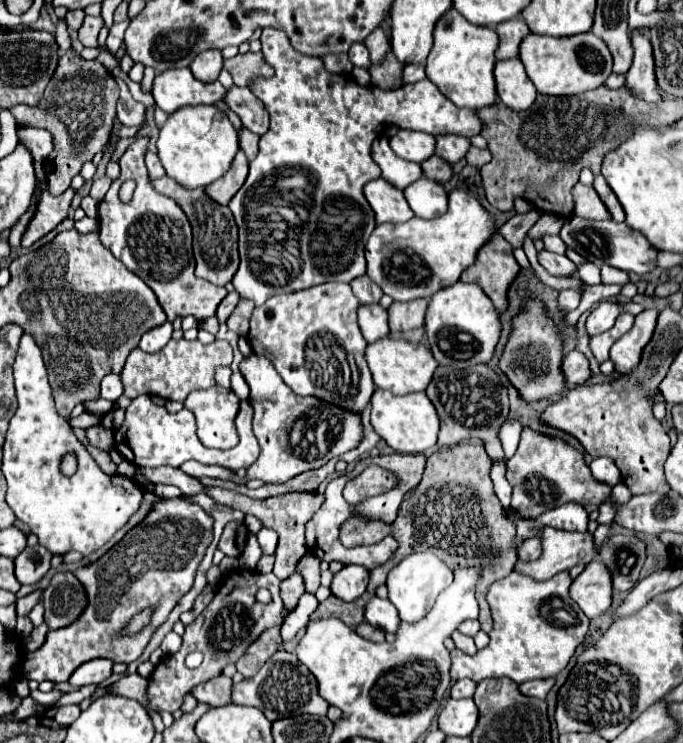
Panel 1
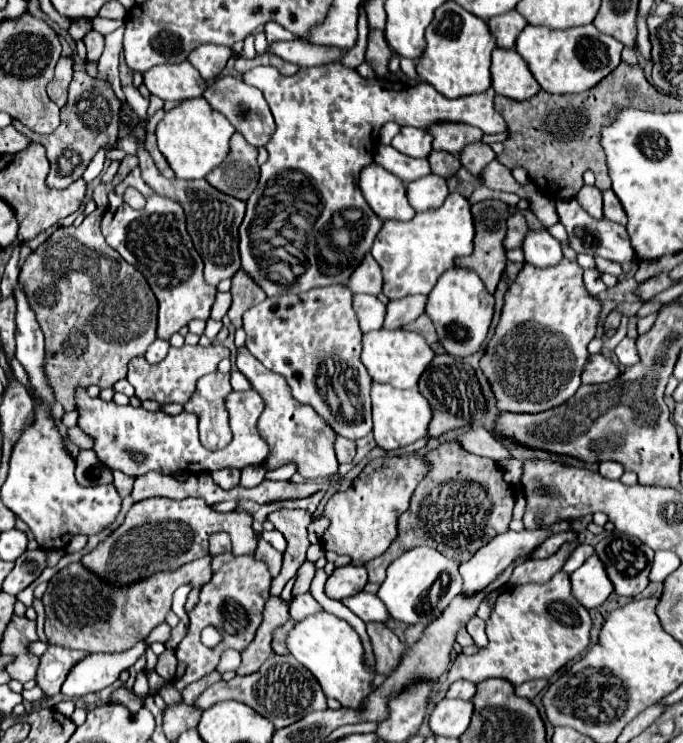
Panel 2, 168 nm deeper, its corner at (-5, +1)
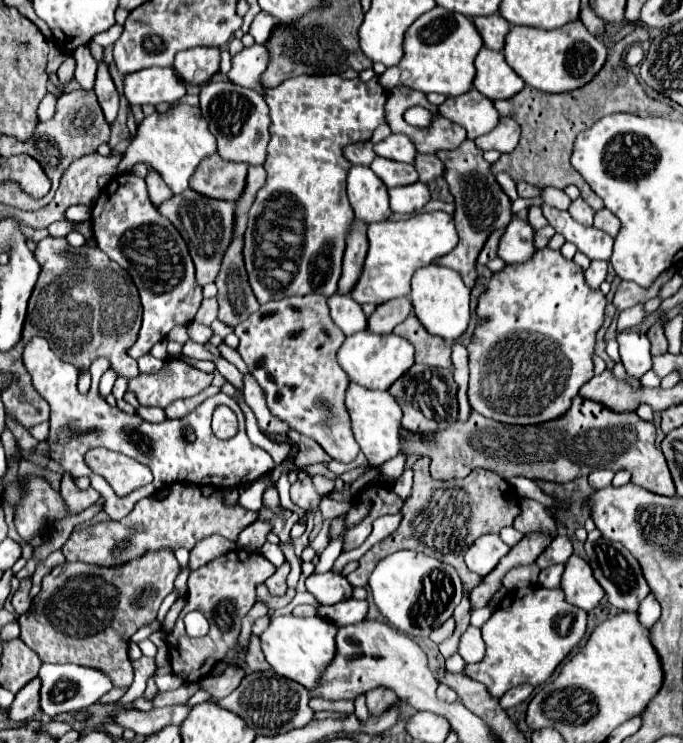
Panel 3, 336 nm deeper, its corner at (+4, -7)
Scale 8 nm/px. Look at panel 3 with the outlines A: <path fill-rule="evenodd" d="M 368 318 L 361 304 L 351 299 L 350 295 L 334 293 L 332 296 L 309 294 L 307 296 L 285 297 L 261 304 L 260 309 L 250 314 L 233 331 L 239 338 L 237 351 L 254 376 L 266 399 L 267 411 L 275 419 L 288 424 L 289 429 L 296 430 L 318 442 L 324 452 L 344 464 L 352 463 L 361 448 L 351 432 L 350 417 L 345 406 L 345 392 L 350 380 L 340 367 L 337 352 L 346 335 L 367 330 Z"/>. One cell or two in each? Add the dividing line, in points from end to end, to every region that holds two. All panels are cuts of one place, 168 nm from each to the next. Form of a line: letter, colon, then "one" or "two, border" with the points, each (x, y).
A: two, border (327, 297), (326, 307), (329, 311), (329, 316), (345, 335)

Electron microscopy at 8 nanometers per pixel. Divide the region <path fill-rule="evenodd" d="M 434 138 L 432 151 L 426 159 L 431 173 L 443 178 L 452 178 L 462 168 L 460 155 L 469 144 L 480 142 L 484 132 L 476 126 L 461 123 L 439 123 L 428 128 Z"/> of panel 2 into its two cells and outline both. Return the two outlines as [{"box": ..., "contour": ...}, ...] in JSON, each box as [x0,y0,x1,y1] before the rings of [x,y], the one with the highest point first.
[{"box":[428,123,484,155],"contour":[[[439,123],[431,125],[428,131],[434,138],[432,149],[455,155],[461,155],[465,147],[482,141],[484,136],[480,128],[461,123]]]},{"box":[426,149,462,179],"contour":[[[432,149],[426,159],[429,162],[431,173],[446,179],[452,178],[462,168],[460,155],[449,154],[448,152]]]}]

